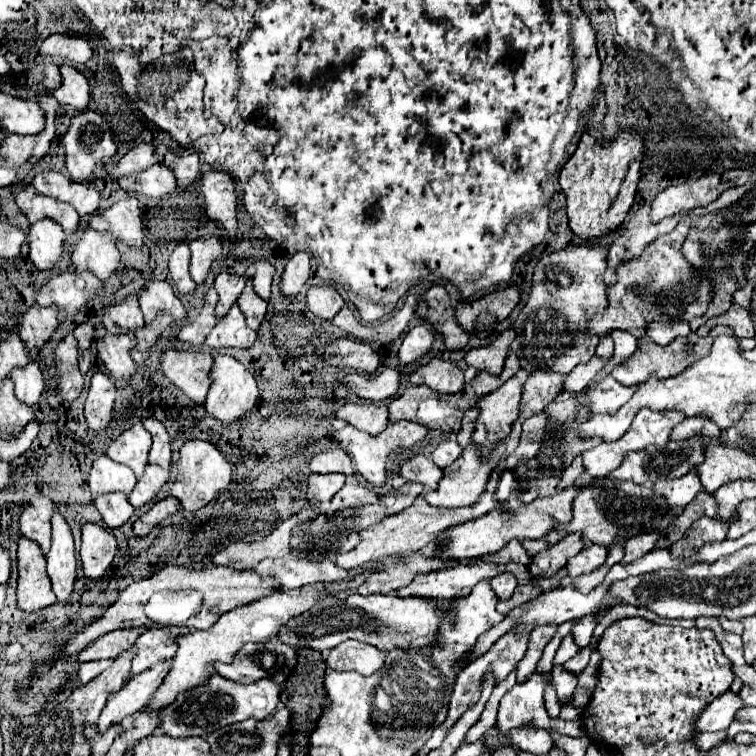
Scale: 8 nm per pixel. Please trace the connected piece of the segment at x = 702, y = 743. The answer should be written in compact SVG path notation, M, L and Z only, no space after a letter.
M721 730L721 732L701 732L701 734L697 734L697 746L701 750L709 750L709 748L721 744L725 738L727 738L727 730Z

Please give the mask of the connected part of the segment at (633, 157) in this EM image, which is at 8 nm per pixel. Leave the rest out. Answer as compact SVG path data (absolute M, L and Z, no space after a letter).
M633 130L621 132L609 144L595 144L589 132L583 134L575 154L559 174L559 184L567 198L567 218L573 234L583 240L593 240L617 230L617 226L625 220L625 214L629 212L637 192L641 150L643 140Z

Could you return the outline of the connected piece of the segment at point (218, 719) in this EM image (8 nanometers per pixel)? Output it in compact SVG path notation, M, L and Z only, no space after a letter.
M211 676L209 684L201 688L193 688L185 694L181 694L171 706L161 710L161 734L169 734L173 738L185 738L185 736L201 736L207 738L209 732L221 730L229 724L243 722L247 718L265 720L269 714L275 712L281 696L281 686L273 684L273 680L257 680L251 684L237 684L233 680L227 680L223 676Z

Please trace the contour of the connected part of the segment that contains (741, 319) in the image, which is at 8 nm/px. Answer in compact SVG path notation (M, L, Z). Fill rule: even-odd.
M733 304L727 314L711 318L705 326L701 326L701 328L697 330L697 334L699 334L699 336L707 336L709 330L711 330L713 326L717 326L717 324L731 326L731 328L735 330L735 336L739 336L739 338L753 338L753 336L755 336L751 316L749 316L749 312L747 312L745 308L741 308L739 304Z

